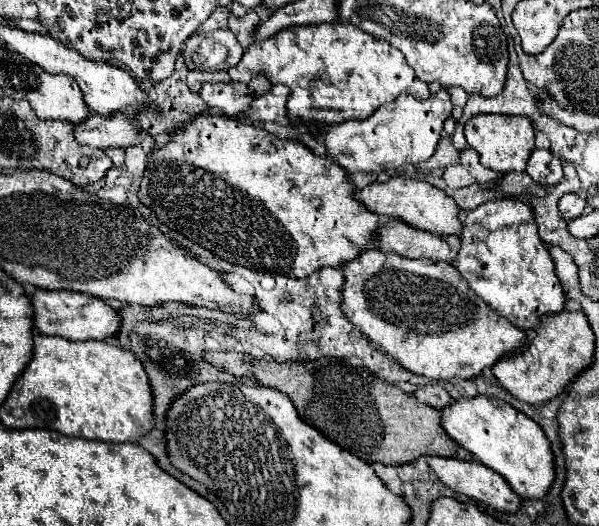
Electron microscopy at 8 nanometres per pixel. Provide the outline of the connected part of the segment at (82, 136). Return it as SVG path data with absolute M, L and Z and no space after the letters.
M92 114L86 122L80 122L74 130L76 142L90 148L130 148L140 146L146 156L156 148L154 136L142 136L142 130L128 118L98 118Z

